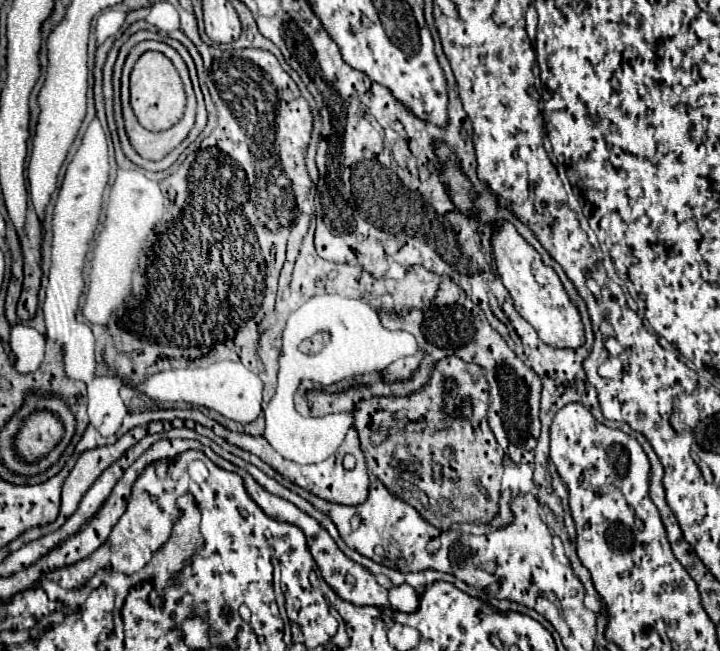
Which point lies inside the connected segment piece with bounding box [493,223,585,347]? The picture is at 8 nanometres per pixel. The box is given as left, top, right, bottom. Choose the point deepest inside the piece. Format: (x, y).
(539, 296)

